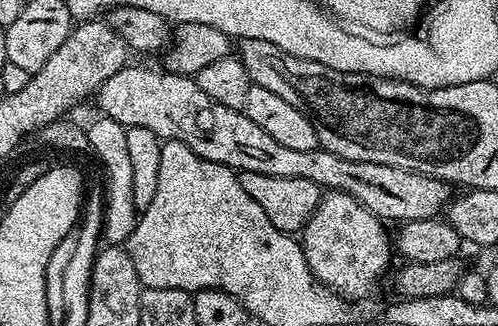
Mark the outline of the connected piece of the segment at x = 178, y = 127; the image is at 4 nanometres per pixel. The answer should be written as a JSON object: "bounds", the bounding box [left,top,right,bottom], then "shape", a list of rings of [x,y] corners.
{"bounds":[97,67,453,221],"shape":[[[123,67],[97,92],[99,107],[106,118],[117,121],[122,127],[141,127],[157,133],[161,141],[172,139],[197,153],[205,161],[220,163],[230,167],[232,171],[248,171],[249,173],[265,173],[271,177],[305,177],[305,181],[313,181],[321,189],[343,191],[352,195],[358,203],[365,205],[377,218],[390,221],[399,219],[433,219],[446,208],[453,198],[452,184],[441,181],[432,175],[422,175],[409,169],[401,169],[393,165],[377,165],[369,161],[349,161],[345,157],[337,157],[337,153],[329,153],[322,149],[288,149],[280,145],[274,137],[269,137],[265,129],[261,129],[242,109],[221,105],[221,101],[213,101],[205,89],[201,89],[190,75],[178,75],[166,69],[155,67]]]}

